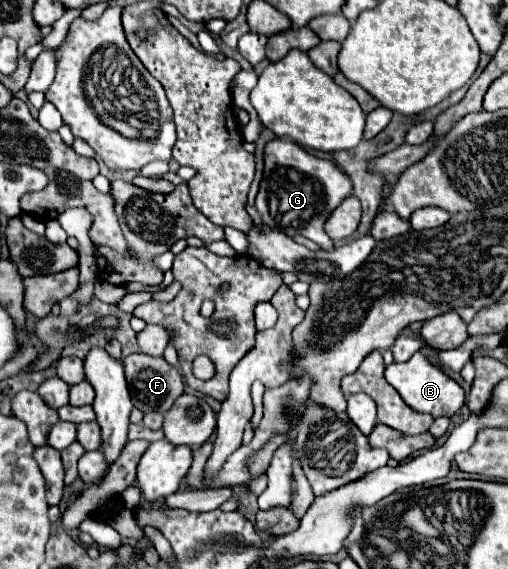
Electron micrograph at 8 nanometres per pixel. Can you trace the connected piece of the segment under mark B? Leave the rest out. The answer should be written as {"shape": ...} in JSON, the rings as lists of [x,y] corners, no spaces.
{"shape":[[[423,352],[413,354],[403,364],[393,362],[391,366],[387,366],[385,380],[399,392],[399,396],[403,398],[403,402],[407,406],[411,406],[417,412],[427,412],[435,418],[439,418],[439,416],[451,418],[455,412],[459,412],[459,408],[465,402],[465,390],[453,378],[449,378],[441,368],[431,364]]]}

